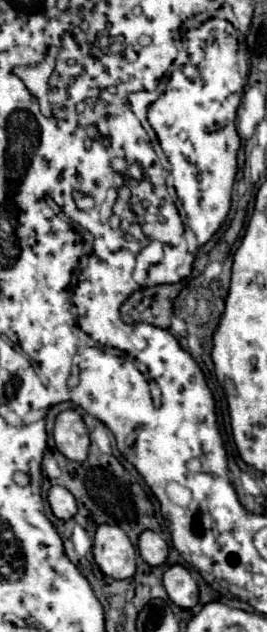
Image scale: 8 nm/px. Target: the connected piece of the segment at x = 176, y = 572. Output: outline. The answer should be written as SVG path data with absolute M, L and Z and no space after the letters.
M173 565L163 573L163 585L167 589L169 599L181 607L181 609L191 609L199 603L199 589L197 583L193 581L189 569L183 565Z

